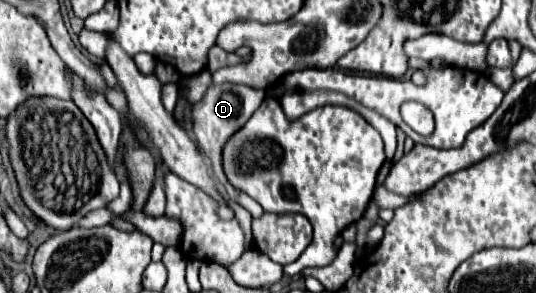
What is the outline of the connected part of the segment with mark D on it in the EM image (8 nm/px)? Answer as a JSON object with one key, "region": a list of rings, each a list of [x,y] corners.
{"region":[[[212,85],[206,93],[206,97],[196,103],[192,107],[192,119],[194,119],[194,127],[192,127],[192,133],[194,133],[194,139],[198,141],[198,147],[210,157],[212,165],[214,165],[214,175],[216,179],[226,187],[228,195],[238,201],[240,205],[244,205],[252,217],[258,217],[262,215],[262,207],[258,207],[258,203],[252,199],[252,197],[246,197],[246,193],[242,193],[240,189],[234,189],[230,187],[230,181],[226,181],[226,175],[224,175],[224,169],[222,169],[222,149],[226,145],[226,141],[238,131],[242,129],[242,125],[246,125],[246,121],[254,115],[254,111],[262,105],[266,97],[266,91],[262,89],[252,89],[252,87],[246,87],[246,85]]]}

